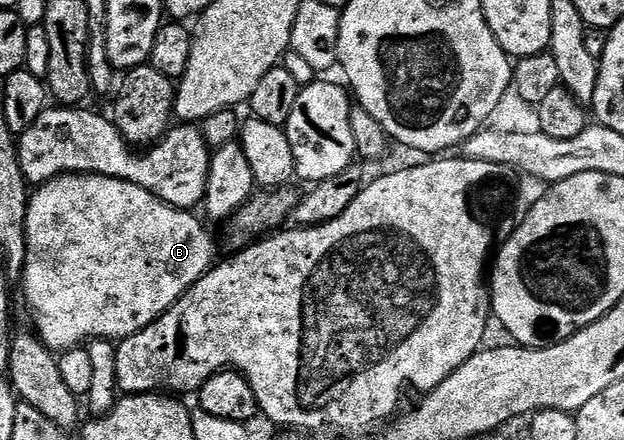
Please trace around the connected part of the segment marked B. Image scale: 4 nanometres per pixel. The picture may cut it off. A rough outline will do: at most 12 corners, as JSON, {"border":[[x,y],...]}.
{"border":[[114,176],[28,199],[21,275],[53,352],[141,332],[214,265]]}

